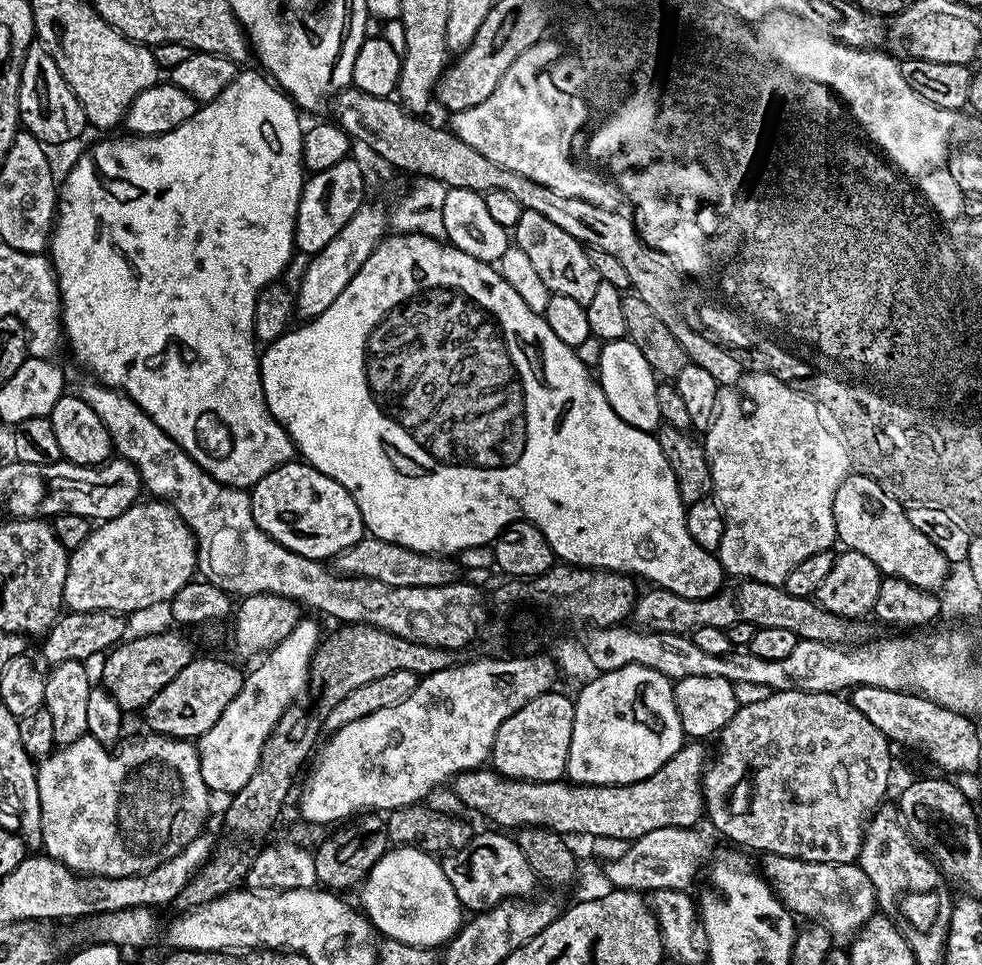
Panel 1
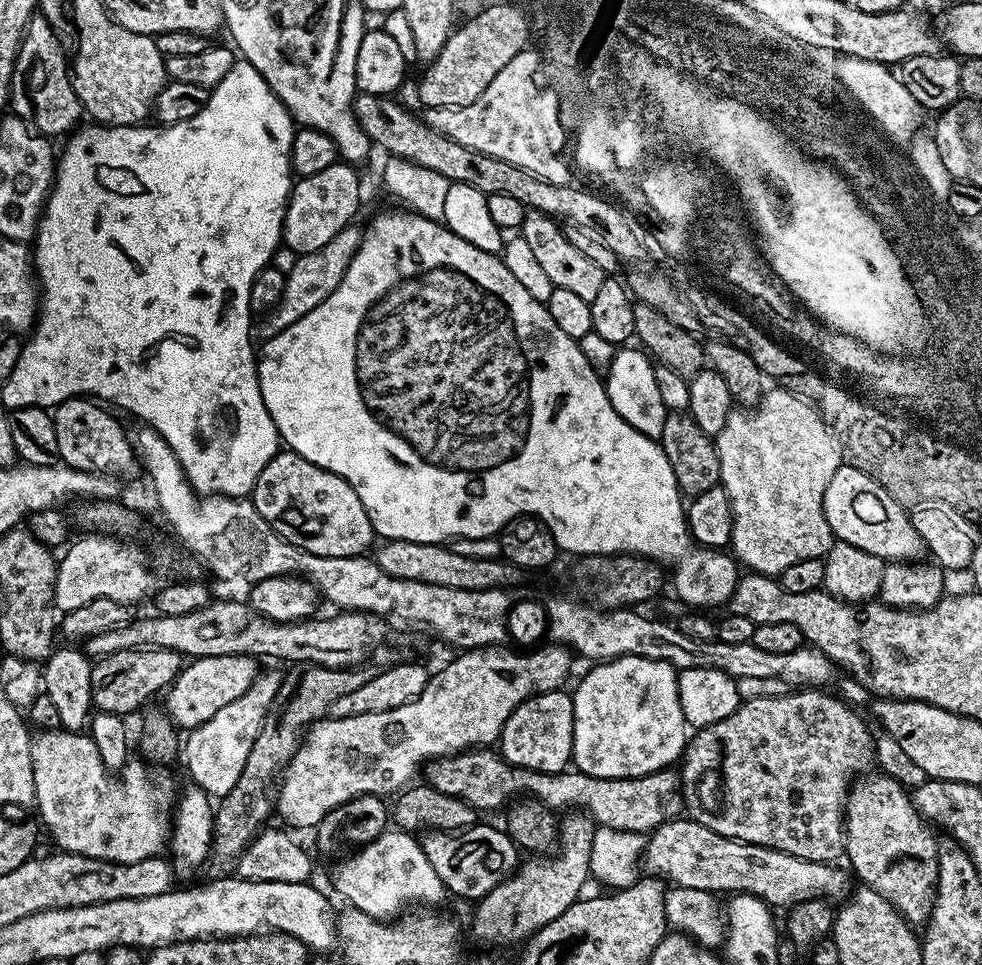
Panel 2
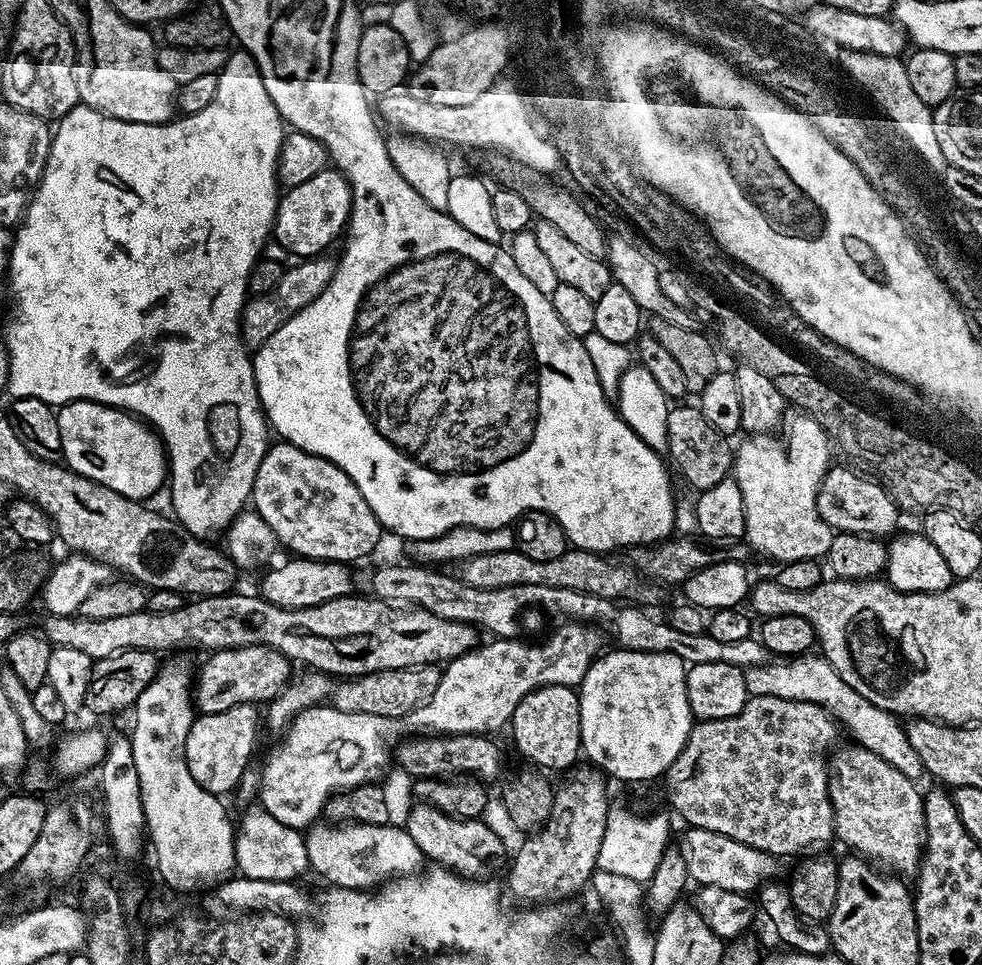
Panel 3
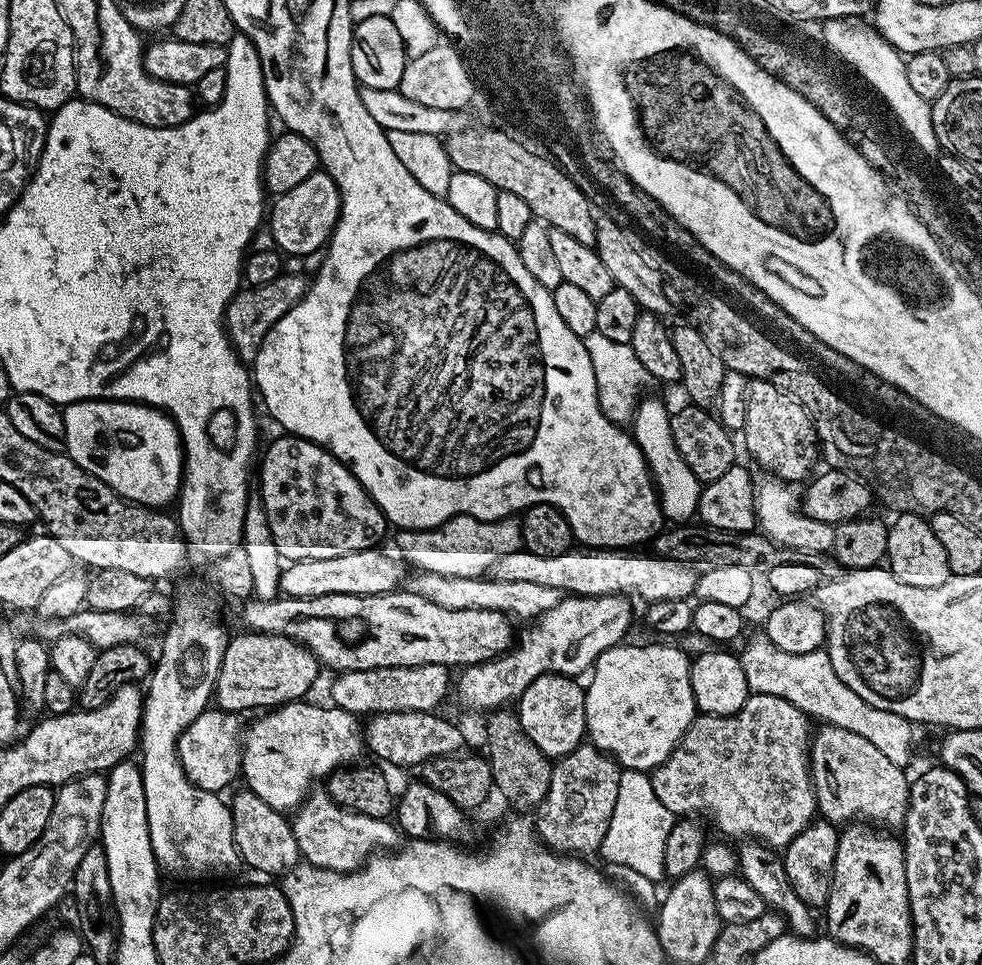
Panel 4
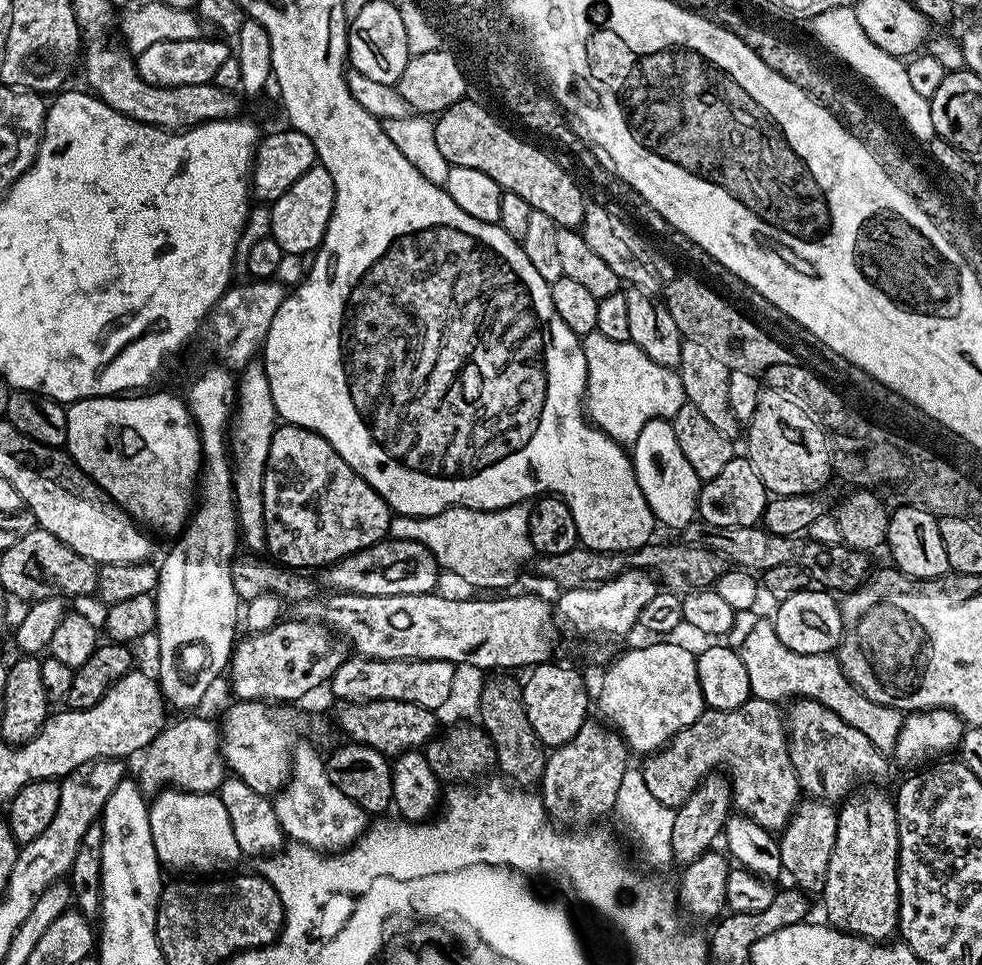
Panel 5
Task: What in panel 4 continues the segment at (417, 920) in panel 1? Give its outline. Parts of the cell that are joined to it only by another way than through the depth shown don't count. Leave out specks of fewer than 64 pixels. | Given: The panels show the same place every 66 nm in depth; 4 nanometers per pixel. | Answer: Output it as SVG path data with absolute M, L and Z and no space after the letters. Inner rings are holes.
M309 791L304 803L295 809L290 820L300 855L309 865L330 871L356 872L364 867L365 861L373 854L395 849L401 843L401 833L391 819L379 820L351 812L349 808L339 808L327 791L316 791Z

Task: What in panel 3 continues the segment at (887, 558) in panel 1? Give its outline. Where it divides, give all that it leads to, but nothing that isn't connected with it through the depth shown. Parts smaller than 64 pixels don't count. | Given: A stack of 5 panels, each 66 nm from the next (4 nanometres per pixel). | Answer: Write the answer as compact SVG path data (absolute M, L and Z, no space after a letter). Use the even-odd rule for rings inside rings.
M832 468L816 489L818 514L836 532L853 532L859 536L888 538L897 531L898 505L883 483L867 480L848 468Z

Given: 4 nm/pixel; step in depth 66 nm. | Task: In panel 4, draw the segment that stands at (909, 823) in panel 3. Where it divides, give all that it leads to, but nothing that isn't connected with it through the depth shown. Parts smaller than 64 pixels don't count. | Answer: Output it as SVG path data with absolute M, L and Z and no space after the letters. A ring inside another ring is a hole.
M821 723L820 728L811 733L810 743L808 745L808 772L812 776L812 788L816 791L816 810L823 819L829 824L837 826L847 826L853 822L867 822L872 826L879 826L884 830L896 830L903 825L906 818L906 810L908 809L908 790L910 787L910 776L904 773L905 769L901 765L890 762L890 758L886 758L886 754L881 754L876 747L866 738L861 738L859 734L854 734L850 730L842 730L842 726L834 726L833 724Z

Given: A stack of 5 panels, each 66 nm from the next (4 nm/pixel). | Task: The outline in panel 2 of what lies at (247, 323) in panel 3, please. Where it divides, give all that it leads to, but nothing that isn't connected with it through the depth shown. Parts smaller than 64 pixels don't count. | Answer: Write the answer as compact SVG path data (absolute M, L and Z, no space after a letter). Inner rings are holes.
M349 226L338 234L334 234L334 238L330 238L330 242L326 242L326 246L322 246L322 250L314 250L305 256L298 255L297 264L286 273L288 281L282 298L272 307L272 311L261 319L264 320L261 324L259 321L258 332L261 332L261 337L277 336L282 330L294 326L294 322L298 322L298 318L310 314L310 310L314 310L314 306L322 306L322 302L326 302L326 298L330 298L330 294L334 294L334 290L338 290L338 282L342 282L342 278L358 250L361 235L359 227L356 229L356 226Z

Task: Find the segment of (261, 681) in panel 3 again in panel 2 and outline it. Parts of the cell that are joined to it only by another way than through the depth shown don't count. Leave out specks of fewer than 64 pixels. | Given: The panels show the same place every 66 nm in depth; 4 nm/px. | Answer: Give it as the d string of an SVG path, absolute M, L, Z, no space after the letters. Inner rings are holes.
M202 656L185 663L166 692L172 723L177 729L191 730L214 718L222 706L230 706L234 698L242 698L252 688L258 675L256 664L258 660L254 656Z

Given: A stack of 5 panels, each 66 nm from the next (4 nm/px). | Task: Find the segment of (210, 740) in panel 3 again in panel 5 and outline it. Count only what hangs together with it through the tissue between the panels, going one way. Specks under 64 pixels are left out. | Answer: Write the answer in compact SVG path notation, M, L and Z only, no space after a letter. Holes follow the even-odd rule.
M184 714L181 720L169 723L159 734L156 739L148 745L143 753L144 765L140 768L140 776L138 775L138 783L145 793L156 794L161 790L167 789L169 785L173 789L181 792L210 792L219 793L220 783L226 778L226 765L224 756L220 752L220 742L222 732L219 727L216 728L208 720L196 716L200 714Z

